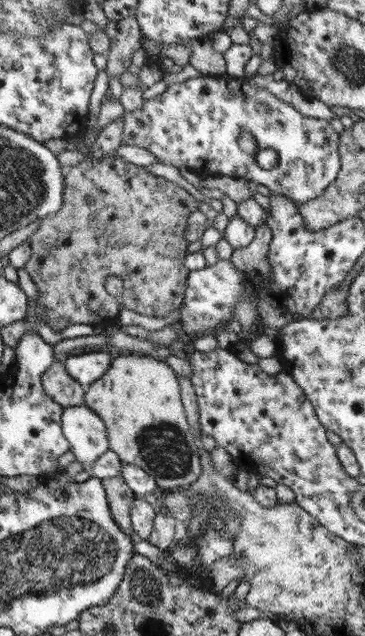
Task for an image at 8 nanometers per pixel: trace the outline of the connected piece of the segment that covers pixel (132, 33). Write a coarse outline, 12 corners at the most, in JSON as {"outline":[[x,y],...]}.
{"outline":[[133,16],[109,20],[108,77],[127,72],[132,53],[141,47]]}

